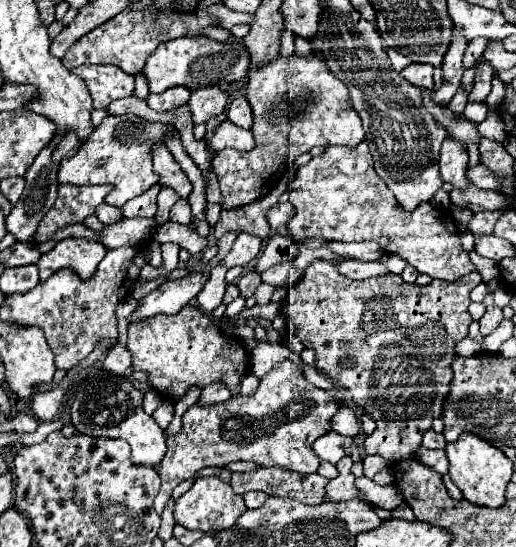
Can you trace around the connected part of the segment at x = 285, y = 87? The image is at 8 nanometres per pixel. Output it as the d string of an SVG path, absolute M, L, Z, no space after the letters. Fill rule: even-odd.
M279 56L275 62L251 70L247 100L255 118L251 128L255 136L255 150L221 150L211 162L219 180L223 210L241 208L271 192L293 160L309 152L313 146L343 144L355 148L365 138L361 118L349 106L347 86L315 56Z

